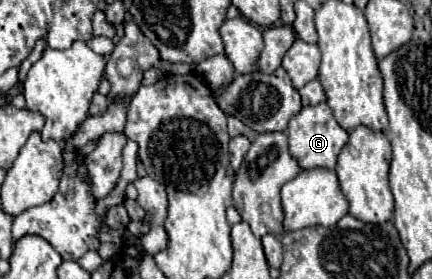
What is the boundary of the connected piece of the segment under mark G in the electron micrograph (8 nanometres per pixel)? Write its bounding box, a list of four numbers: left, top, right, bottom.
[288,102,348,170]

